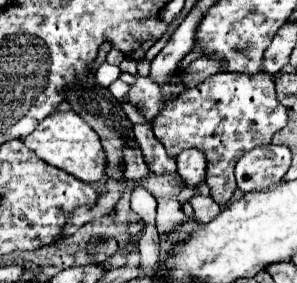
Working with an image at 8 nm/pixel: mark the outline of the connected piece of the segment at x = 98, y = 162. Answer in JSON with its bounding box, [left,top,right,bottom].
[22,112,106,182]

